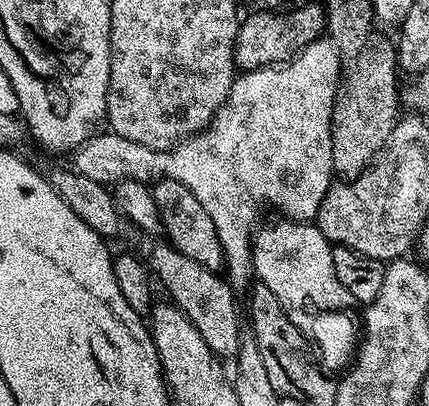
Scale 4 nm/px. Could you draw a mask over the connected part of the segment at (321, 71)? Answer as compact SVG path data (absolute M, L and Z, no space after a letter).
M321 38L313 42L310 46L303 48L300 52L297 52L287 64L259 68L253 72L241 71L236 79L232 81L230 94L226 98L226 102L216 111L214 118L208 123L208 127L196 133L196 135L188 137L187 140L181 140L173 148L158 149L151 148L150 146L142 146L138 142L130 142L130 138L122 138L114 131L104 130L104 133L101 131L99 134L93 134L85 144L75 149L74 155L71 157L73 160L70 164L78 174L86 175L87 178L92 178L96 182L107 186L115 186L119 180L155 182L165 179L182 182L182 186L186 186L186 190L190 190L194 194L194 198L198 198L198 202L202 202L202 207L206 209L206 214L210 214L210 219L214 222L214 230L218 230L218 238L224 247L227 279L231 283L233 292L244 294L249 291L250 285L254 280L252 240L254 229L258 224L256 219L259 218L264 204L269 204L270 207L277 208L281 212L279 213L281 217L295 221L312 222L315 221L316 215L318 214L318 206L322 202L322 198L328 193L329 188L334 182L334 173L332 170L332 114L338 103L338 93L341 87L342 69L336 54L336 49L332 47L331 40Z

